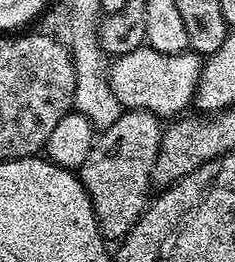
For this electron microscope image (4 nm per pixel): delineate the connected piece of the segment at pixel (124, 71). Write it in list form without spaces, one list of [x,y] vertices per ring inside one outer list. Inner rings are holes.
[[[142,45],[112,59],[107,71],[109,87],[124,109],[147,110],[160,118],[173,118],[192,105],[202,65],[202,59],[194,51],[163,54]]]

